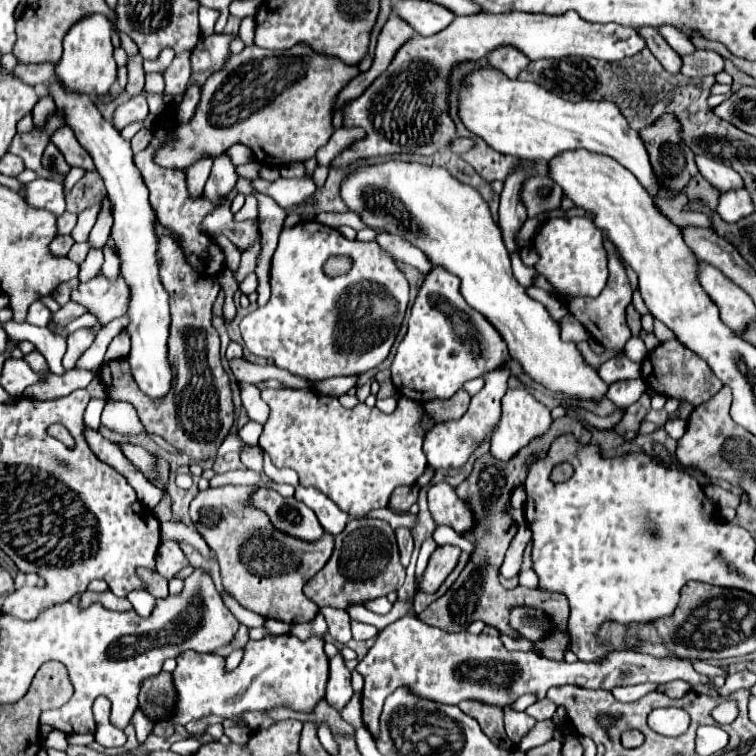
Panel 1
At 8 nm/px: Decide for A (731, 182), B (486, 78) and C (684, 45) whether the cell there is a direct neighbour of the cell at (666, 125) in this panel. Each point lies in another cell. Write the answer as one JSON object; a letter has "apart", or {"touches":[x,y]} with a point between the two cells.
{"A":{"touches":[696,164]},"B":{"touches":[653,166]},"C":"apart"}

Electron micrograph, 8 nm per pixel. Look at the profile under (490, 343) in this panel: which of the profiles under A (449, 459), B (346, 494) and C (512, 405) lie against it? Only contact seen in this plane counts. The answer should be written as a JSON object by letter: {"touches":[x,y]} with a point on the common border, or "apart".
{"A":{"touches":[491,371]},"B":{"touches":[409,398]},"C":"apart"}

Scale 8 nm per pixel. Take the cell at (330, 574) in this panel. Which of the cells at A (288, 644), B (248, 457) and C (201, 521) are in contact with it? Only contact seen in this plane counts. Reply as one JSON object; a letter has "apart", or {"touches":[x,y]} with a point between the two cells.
{"A":"apart","B":"apart","C":{"touches":[315,574]}}

